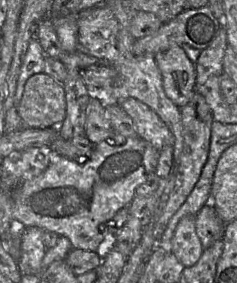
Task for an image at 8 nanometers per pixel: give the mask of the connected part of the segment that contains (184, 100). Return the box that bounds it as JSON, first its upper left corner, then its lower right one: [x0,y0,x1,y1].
[155,45,195,107]

